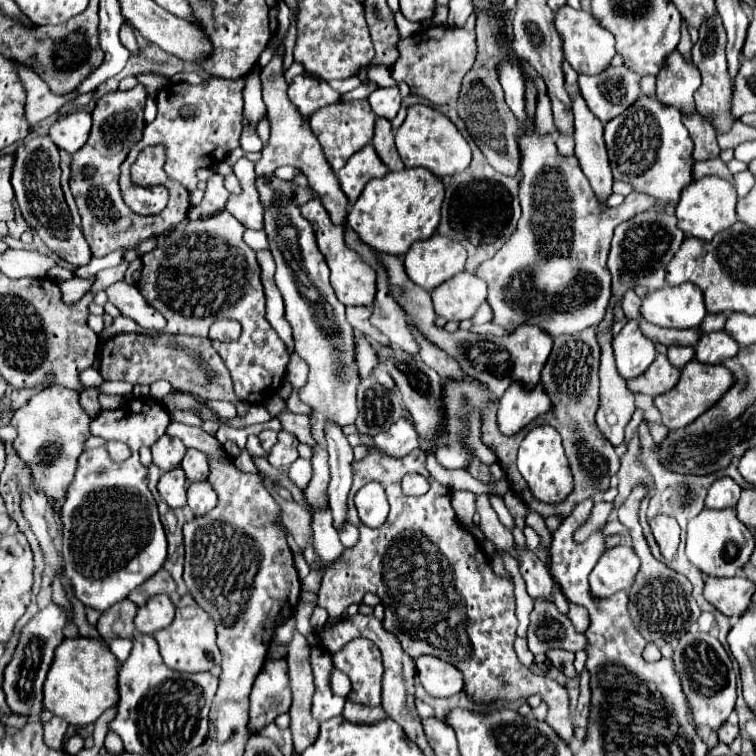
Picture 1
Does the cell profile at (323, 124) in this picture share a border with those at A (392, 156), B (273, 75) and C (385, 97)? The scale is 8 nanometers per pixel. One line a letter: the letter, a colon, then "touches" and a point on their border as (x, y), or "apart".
A: touches (373, 130)
B: touches (321, 149)
C: touches (371, 108)

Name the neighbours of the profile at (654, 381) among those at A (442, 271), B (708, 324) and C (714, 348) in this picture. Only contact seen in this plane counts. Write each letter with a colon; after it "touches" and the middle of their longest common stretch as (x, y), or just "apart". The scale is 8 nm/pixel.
A: apart
B: apart
C: apart

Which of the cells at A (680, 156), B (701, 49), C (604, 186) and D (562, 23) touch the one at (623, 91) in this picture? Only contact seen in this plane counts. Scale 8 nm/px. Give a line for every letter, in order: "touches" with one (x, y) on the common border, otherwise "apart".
A: touches (624, 111)
B: apart
C: touches (590, 109)
D: touches (596, 73)

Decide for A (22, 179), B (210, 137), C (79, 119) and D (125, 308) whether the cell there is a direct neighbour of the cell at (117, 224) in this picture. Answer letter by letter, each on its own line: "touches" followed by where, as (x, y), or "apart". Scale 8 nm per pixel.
A: touches (86, 241)
B: touches (120, 187)
C: touches (88, 135)
D: apart

